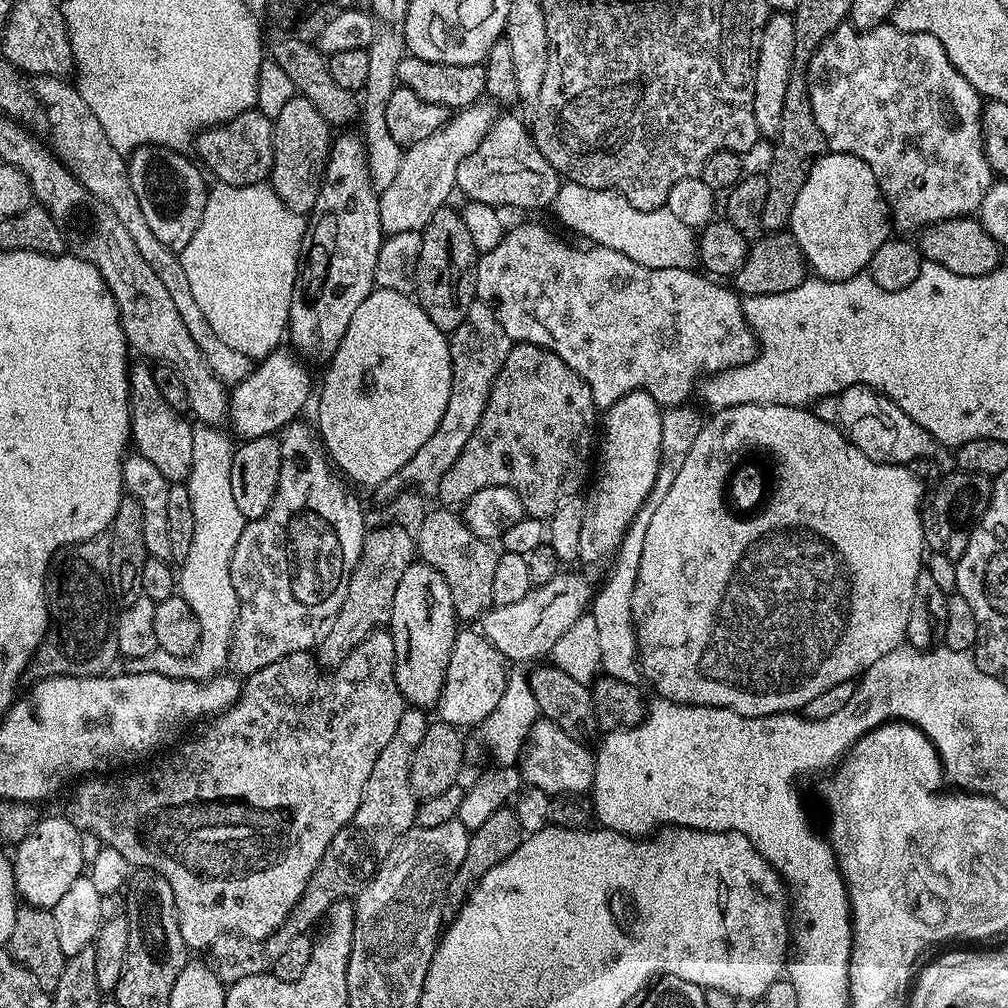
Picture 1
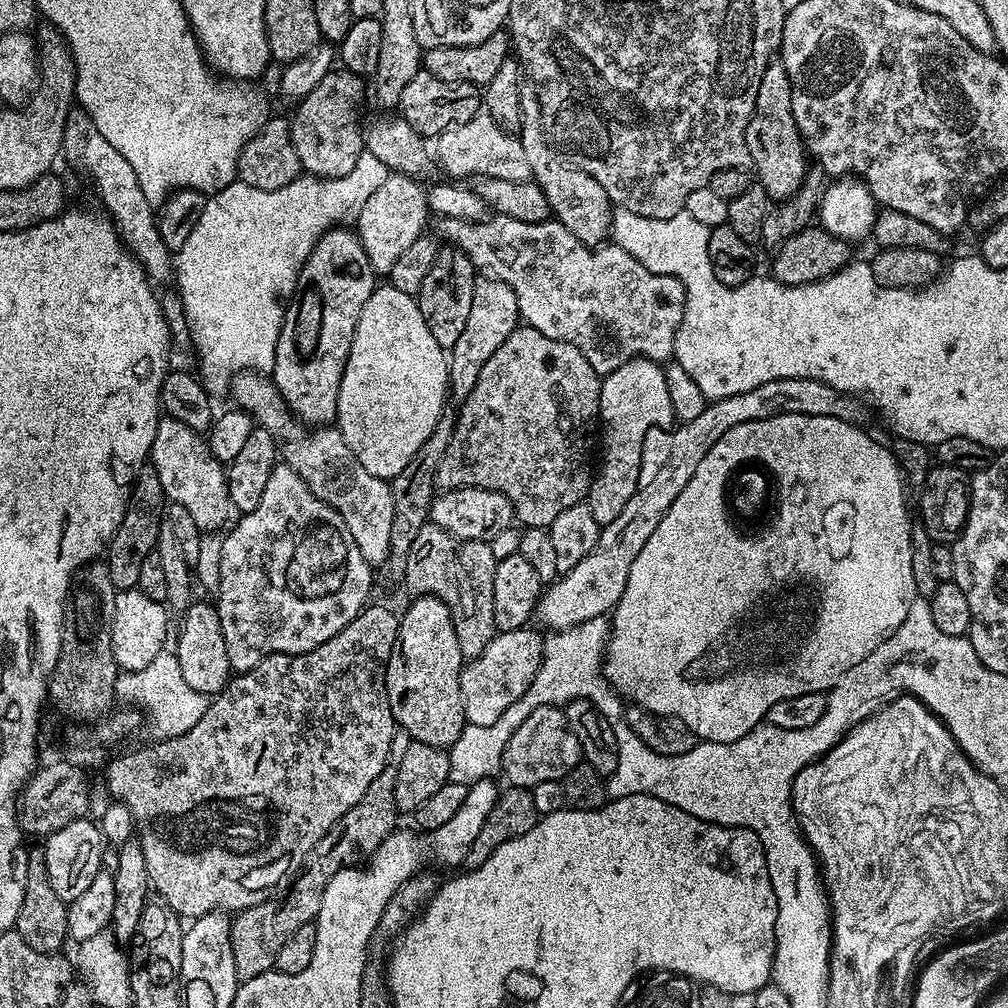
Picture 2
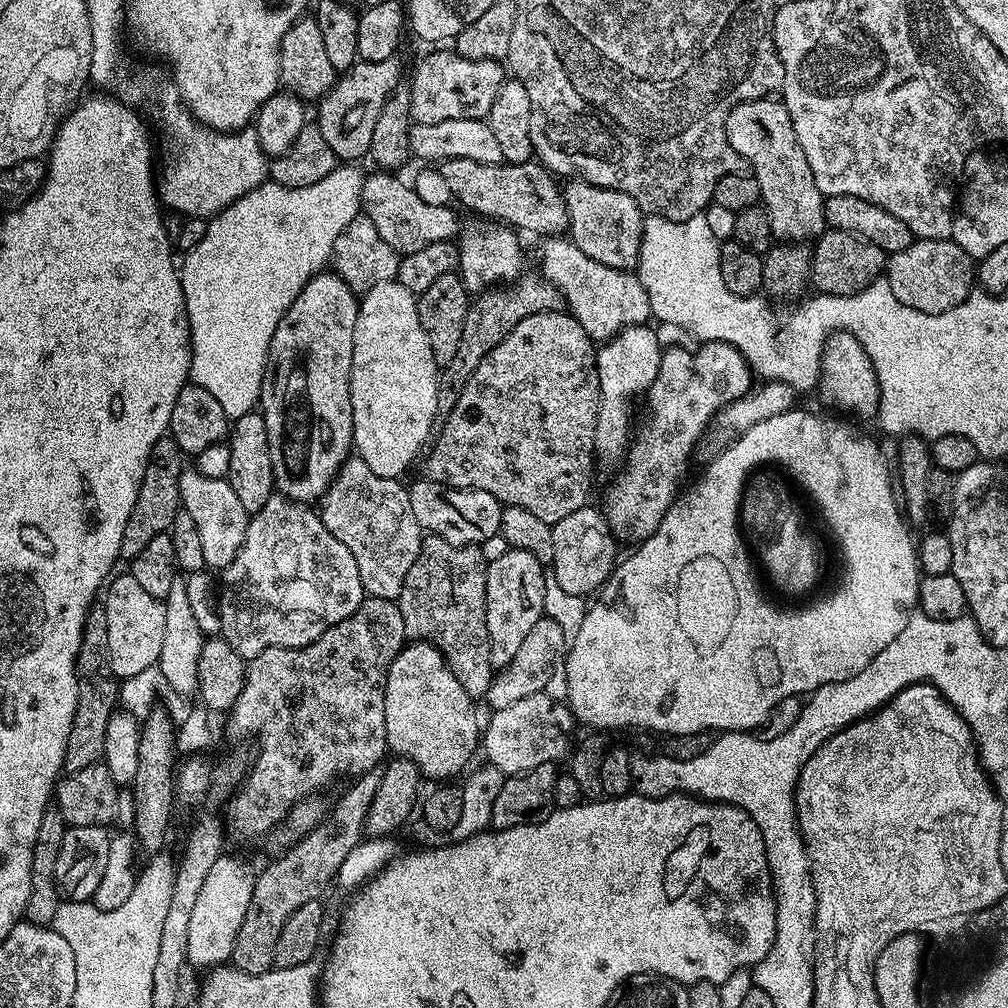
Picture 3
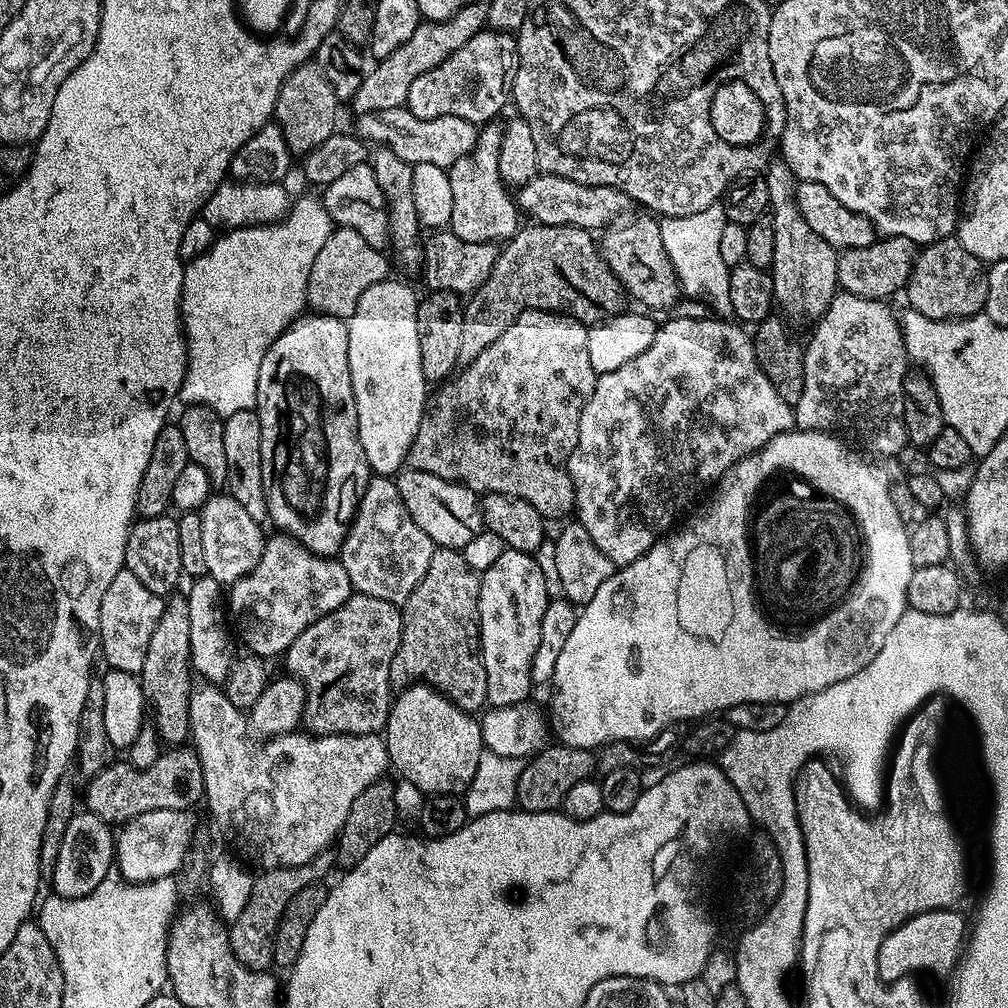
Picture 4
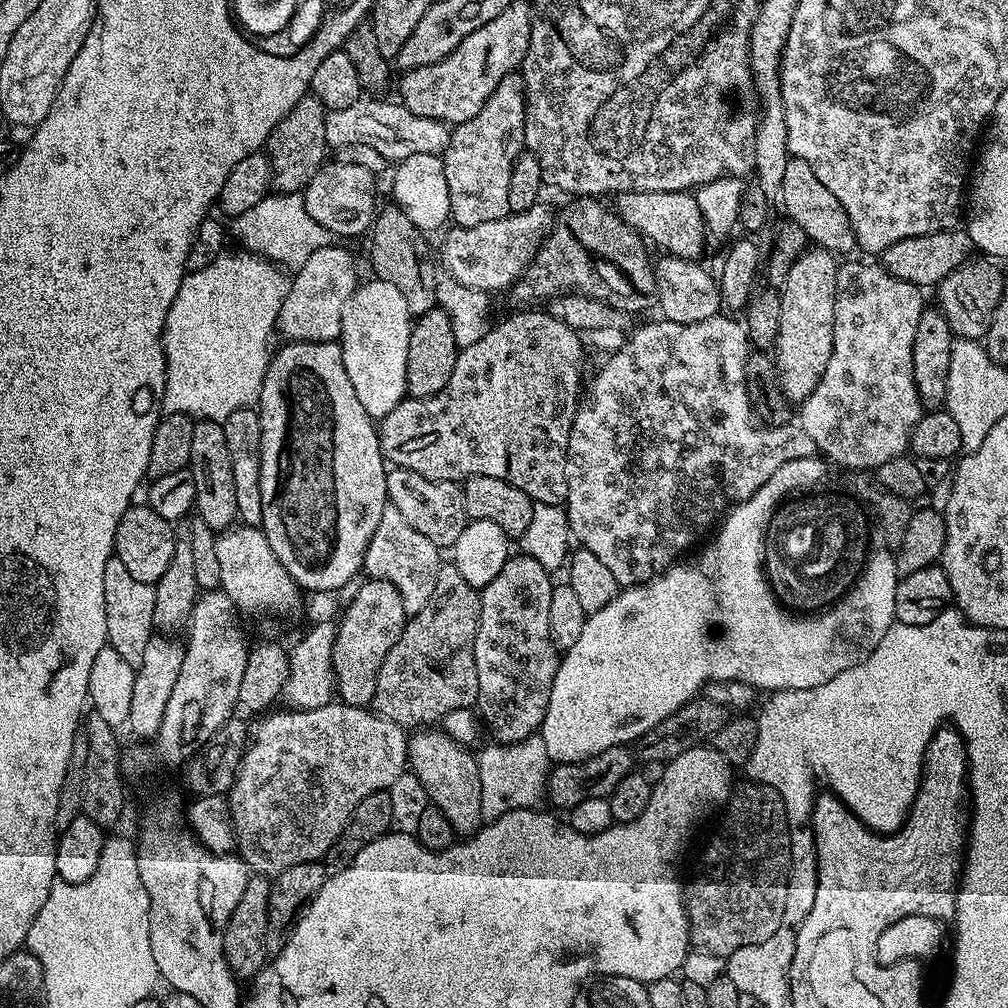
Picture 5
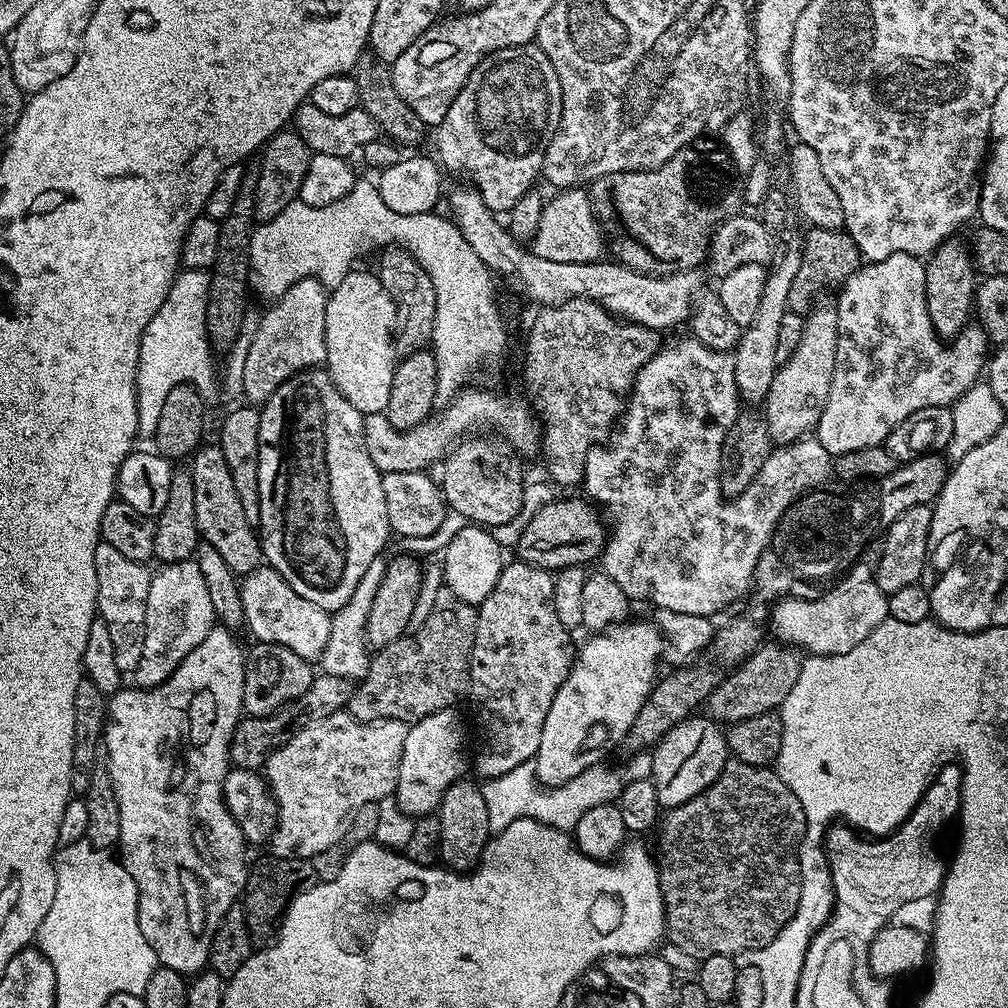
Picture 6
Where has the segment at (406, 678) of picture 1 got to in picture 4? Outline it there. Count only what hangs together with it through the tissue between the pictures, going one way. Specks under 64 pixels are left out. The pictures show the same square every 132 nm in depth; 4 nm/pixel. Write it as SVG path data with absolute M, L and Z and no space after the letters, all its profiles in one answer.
M414 683L399 689L388 712L388 727L382 733L388 745L388 762L418 791L428 796L460 796L474 782L478 758L485 752L480 720L447 700L437 688Z

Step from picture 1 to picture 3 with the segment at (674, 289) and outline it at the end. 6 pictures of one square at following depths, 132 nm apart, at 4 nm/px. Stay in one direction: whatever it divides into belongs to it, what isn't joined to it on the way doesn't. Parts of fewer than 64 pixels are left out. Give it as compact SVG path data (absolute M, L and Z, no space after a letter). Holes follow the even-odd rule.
M376 170L373 173L373 176L365 175L360 207L363 215L368 216L370 222L374 222L386 246L393 248L400 256L409 256L414 254L414 250L422 250L434 242L452 242L459 237L462 225L456 217L455 207L446 204L430 206L430 202L422 202L422 198L418 198L411 183L403 184L396 177L399 175L389 174L384 170ZM563 235L543 237L539 244L539 275L552 287L560 290L567 311L579 322L582 330L586 330L593 342L610 340L631 324L649 323L652 311L639 275L631 271L612 269L588 258Z

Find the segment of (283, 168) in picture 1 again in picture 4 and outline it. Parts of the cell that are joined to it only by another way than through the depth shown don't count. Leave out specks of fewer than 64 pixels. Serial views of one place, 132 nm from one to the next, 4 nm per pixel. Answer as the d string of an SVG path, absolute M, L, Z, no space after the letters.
M473 2L470 6L458 10L458 14L454 14L448 20L424 20L418 26L418 30L414 30L414 34L410 34L410 38L406 38L406 42L398 46L398 50L394 50L394 54L390 54L384 60L376 60L373 68L371 65L370 70L365 71L362 86L358 86L358 92L350 101L353 113L377 112L407 105L408 91L414 78L446 62L446 58L450 58L454 50L462 50L462 46L466 46L466 42L470 42L474 34L482 31L487 20L488 5L484 2Z

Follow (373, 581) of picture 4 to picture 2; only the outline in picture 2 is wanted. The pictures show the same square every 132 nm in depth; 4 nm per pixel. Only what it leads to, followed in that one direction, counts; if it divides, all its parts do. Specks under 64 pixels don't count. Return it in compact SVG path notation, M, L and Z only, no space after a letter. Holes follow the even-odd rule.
M260 371L238 373L232 380L230 396L237 400L239 407L251 412L255 423L276 439L276 446L283 463L288 464L310 486L312 493L326 502L346 522L362 558L373 566L384 566L390 554L390 525L394 522L394 498L392 485L378 478L358 462L354 450L346 446L340 429L335 426L316 426L305 430L301 421L290 410L290 406L280 396L278 386L271 375ZM301 428L301 429L300 429ZM308 431L308 432L303 432Z

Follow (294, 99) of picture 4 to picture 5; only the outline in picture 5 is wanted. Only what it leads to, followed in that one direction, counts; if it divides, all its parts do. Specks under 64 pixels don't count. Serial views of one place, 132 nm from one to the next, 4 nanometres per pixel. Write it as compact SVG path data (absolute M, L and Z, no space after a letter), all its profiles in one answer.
M309 94L301 98L294 110L290 110L290 114L286 114L286 118L282 118L282 122L278 122L278 126L272 131L272 139L266 145L266 152L272 161L272 188L277 193L303 193L310 178L314 178L314 174L318 174L318 170L324 167L324 155L329 155L330 152L328 143L324 141L325 115L322 102Z

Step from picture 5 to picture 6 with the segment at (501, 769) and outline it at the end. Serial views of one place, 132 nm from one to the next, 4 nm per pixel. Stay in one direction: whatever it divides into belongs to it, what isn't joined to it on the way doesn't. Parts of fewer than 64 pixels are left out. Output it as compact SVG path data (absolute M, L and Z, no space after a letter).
M529 762L522 766L514 766L510 774L502 774L496 780L484 780L482 787L486 798L489 829L493 833L500 832L511 820L517 820L523 816L528 816L532 820L541 820L551 828L575 829L578 818L582 818L582 814L586 814L590 806L598 803L596 774L598 774L596 768L587 768L582 770L582 774L578 774L578 778L566 782L560 788L539 788L536 765Z

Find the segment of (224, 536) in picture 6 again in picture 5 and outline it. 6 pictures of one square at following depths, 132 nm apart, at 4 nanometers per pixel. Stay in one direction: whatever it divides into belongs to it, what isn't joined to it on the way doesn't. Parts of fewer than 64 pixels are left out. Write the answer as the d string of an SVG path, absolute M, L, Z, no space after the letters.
M196 420L190 446L190 471L196 491L195 515L219 534L235 525L238 498L234 498L234 469L230 466L230 449L226 446L224 425L218 420Z

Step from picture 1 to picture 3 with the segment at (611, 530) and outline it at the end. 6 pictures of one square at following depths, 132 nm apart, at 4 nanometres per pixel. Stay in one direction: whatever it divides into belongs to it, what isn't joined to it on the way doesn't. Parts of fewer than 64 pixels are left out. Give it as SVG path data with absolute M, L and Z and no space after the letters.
M631 324L617 336L603 341L596 348L596 365L600 383L600 409L596 423L596 451L606 463L619 463L628 451L634 435L632 399L643 397L658 376L662 345L656 337L655 327L648 324Z

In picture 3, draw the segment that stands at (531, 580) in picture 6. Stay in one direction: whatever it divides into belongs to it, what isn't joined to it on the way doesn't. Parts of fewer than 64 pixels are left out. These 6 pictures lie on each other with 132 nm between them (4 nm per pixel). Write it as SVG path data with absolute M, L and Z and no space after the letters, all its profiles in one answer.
M509 548L502 558L488 561L486 574L486 630L490 638L490 658L493 669L499 670L518 654L522 641L534 622L545 615L544 610L544 577L545 565L534 558L534 554L526 554L526 550Z

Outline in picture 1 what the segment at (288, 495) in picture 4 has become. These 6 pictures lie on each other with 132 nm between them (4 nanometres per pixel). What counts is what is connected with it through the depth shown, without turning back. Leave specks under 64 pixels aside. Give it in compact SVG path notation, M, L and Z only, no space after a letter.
M337 135L333 139L331 154L328 156L328 162L324 167L324 180L320 184L318 202L311 210L310 223L307 225L304 233L304 244L300 248L300 265L296 271L296 285L294 286L294 294L290 302L287 335L290 338L292 336L293 345L291 344L291 347L305 361L313 362L312 360L321 360L321 362L327 362L331 360L334 353L338 350L338 346L346 334L346 326L350 326L350 318L354 318L354 310L358 310L358 306L362 306L362 302L374 291L374 262L378 262L378 250L385 235L386 233L380 229L380 198L378 188L377 185L373 184L372 175L368 169L368 149L359 135Z

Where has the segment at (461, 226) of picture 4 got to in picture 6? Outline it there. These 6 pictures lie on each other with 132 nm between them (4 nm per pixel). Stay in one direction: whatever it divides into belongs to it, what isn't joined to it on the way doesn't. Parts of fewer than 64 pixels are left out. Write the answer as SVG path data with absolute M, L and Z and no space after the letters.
M480 64L470 74L466 86L462 86L458 98L454 98L450 110L446 110L446 118L442 118L442 122L435 125L437 152L435 155L447 171L449 168L452 172L465 172L466 175L472 176L473 182L471 181L471 183L474 185L475 191L480 193L490 211L497 214L508 214L514 204L518 202L518 198L522 198L522 194L526 194L537 183L544 167L544 156L530 154L526 158L514 158L508 162L492 160L492 152L488 150L488 146L482 144L484 142L482 134L480 134L480 130L476 130L474 94L478 94L482 76L484 76L484 68Z

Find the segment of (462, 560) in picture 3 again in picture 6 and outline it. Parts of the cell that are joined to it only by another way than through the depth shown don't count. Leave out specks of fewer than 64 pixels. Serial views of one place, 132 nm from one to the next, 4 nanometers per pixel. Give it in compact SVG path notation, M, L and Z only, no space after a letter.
M447 586L440 588L438 602L434 602L434 610L430 612L430 618L421 628L417 632L398 637L371 657L368 673L353 687L346 711L360 722L400 720L403 724L411 726L430 714L455 709L455 704L463 696L465 699L470 692L476 614L477 609L473 605L459 600Z

